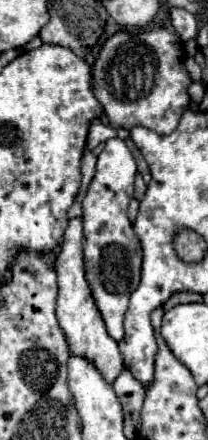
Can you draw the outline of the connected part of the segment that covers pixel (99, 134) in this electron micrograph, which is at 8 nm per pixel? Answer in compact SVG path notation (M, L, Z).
M95 120L91 124L91 130L89 130L89 136L87 136L87 148L93 150L99 142L107 142L111 138L123 138L127 140L129 138L129 132L123 130L123 128L111 128L111 126L105 126L101 120Z

